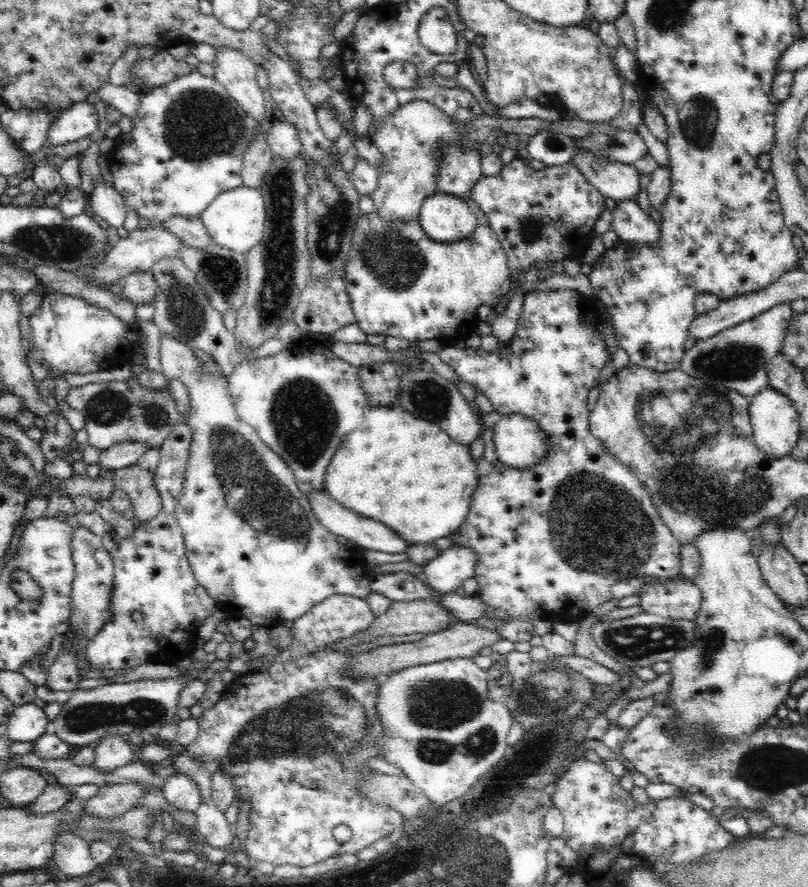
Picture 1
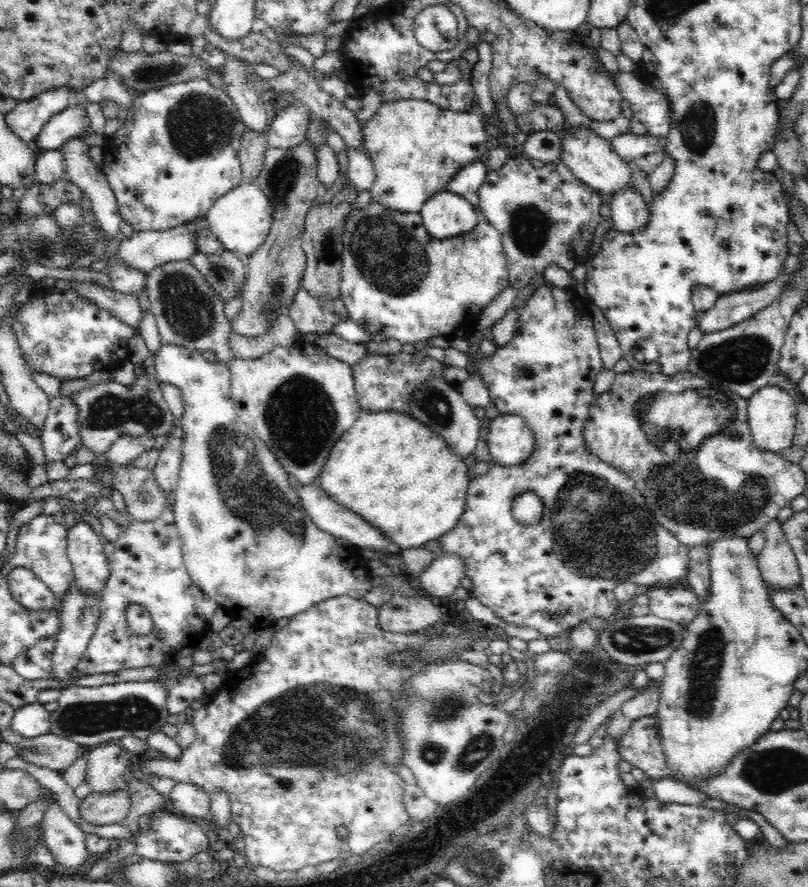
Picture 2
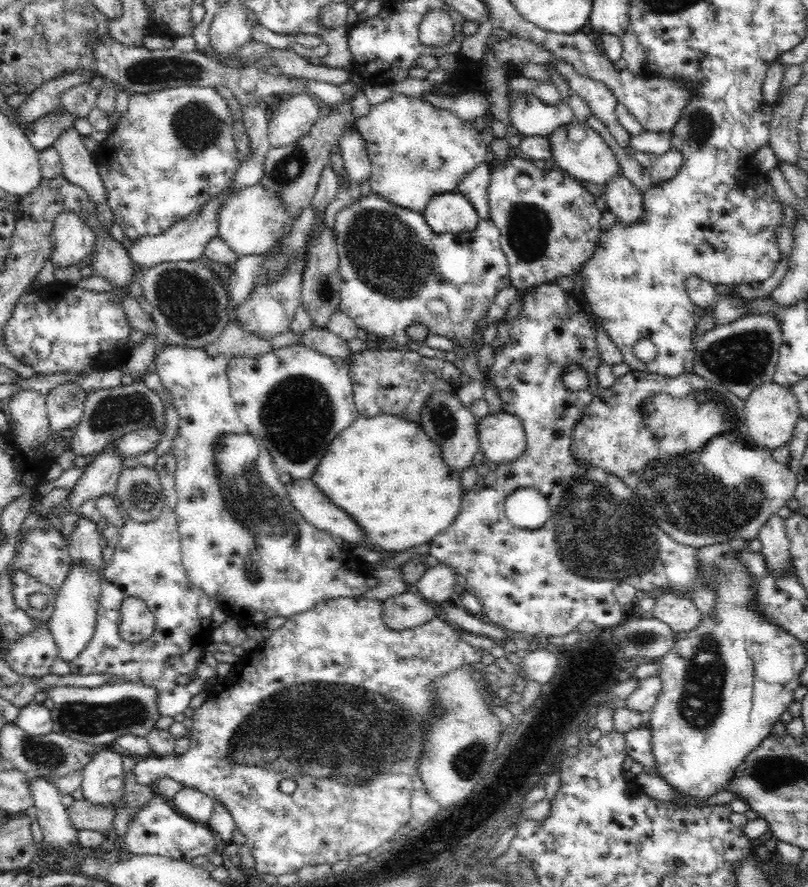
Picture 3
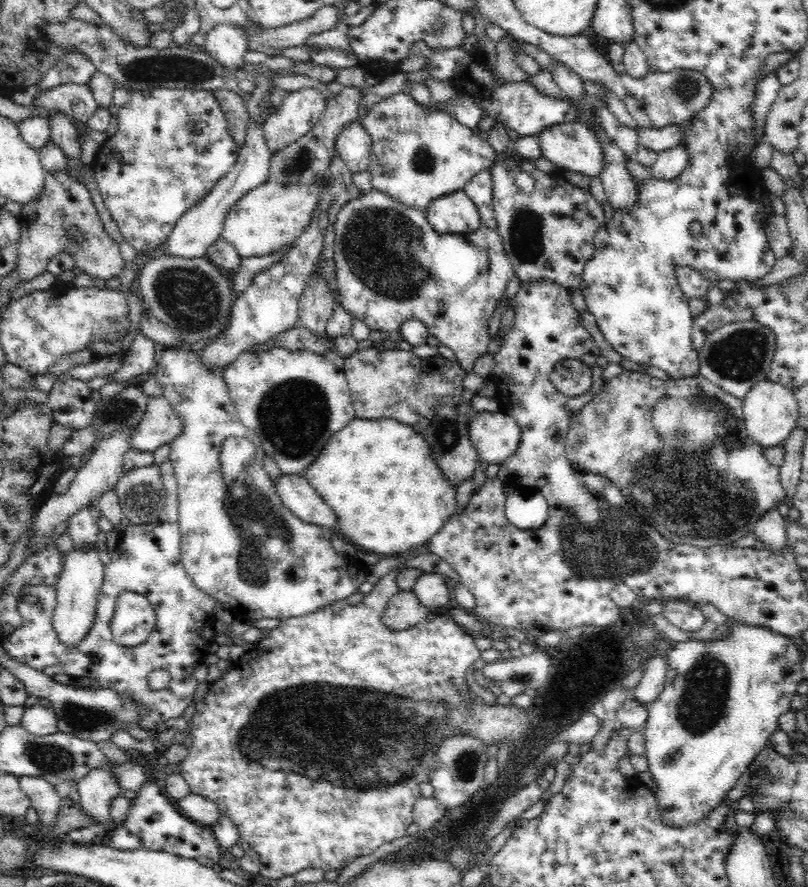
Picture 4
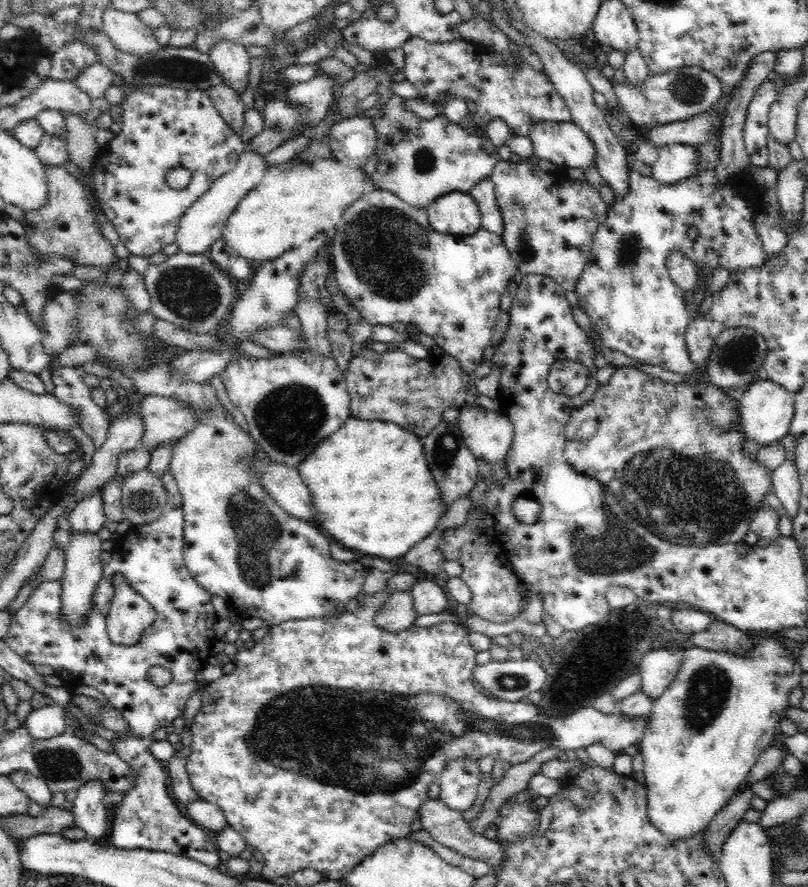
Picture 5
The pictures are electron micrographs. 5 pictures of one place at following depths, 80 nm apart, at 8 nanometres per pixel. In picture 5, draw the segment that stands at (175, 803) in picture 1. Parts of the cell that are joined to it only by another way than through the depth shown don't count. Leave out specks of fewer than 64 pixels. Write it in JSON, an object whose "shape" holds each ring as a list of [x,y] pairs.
{"shape":[[[200,799],[181,808],[192,823],[206,830],[213,837],[228,828],[228,822],[221,809],[210,802]]]}

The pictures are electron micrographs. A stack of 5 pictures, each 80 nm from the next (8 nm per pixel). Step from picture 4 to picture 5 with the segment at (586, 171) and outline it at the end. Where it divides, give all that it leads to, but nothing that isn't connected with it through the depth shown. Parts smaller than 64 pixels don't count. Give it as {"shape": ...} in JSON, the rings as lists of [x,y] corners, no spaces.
{"shape":[[[536,123],[527,136],[532,141],[533,154],[540,159],[569,168],[588,168],[595,164],[595,144],[577,124]]]}

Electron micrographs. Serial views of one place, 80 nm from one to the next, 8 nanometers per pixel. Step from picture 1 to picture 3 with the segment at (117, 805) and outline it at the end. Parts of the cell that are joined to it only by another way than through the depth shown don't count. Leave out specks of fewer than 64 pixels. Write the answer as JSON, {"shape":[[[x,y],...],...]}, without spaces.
{"shape":[[[86,800],[74,801],[68,807],[66,813],[69,817],[70,825],[78,832],[82,830],[99,831],[104,833],[112,828],[114,816],[113,806],[101,808]]]}

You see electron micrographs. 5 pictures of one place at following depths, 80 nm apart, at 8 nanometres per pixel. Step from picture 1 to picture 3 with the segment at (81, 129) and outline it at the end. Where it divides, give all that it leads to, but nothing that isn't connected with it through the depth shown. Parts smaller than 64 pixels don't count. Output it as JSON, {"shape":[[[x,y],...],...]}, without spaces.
{"shape":[[[48,113],[40,116],[38,120],[34,120],[31,124],[26,126],[24,134],[28,137],[31,145],[37,150],[41,151],[49,146],[53,146],[54,140],[58,138],[58,134],[66,128],[70,128],[74,122],[74,115],[70,113],[62,114],[62,116]]]}

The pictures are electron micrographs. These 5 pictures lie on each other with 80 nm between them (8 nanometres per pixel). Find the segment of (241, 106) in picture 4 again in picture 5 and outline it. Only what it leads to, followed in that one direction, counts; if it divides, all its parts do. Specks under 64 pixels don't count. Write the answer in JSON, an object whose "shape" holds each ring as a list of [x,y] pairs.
{"shape":[[[224,84],[208,86],[206,92],[208,97],[211,98],[215,110],[220,113],[229,127],[234,132],[240,133],[242,126],[244,126],[244,116],[242,114],[246,110],[241,96]]]}

